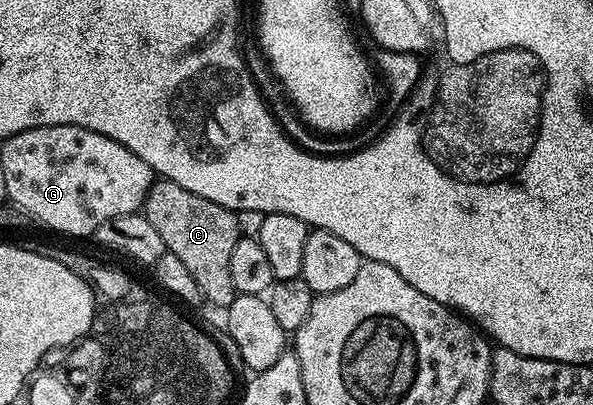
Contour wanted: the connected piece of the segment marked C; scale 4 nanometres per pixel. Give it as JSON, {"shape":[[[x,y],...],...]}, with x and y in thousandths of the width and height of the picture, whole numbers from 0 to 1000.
{"shape":[[[265,440],[251,464],[241,528],[248,548],[261,558],[268,588],[275,588],[278,620],[295,627],[295,637],[315,657],[341,733],[371,765],[384,763],[396,728],[390,696],[390,627],[396,620],[396,598],[408,585],[400,526],[369,509],[369,499],[336,489],[336,479],[322,479],[322,469],[295,459],[295,449]]]}

